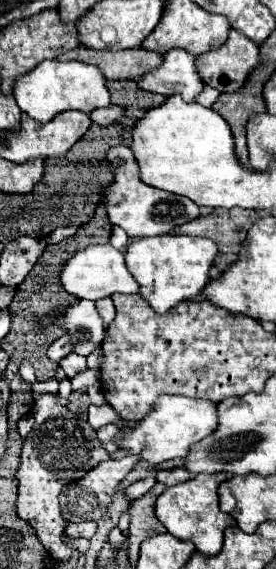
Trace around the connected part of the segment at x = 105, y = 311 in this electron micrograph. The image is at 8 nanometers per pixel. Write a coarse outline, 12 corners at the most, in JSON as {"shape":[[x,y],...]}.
{"shape":[[99,299],[99,311],[103,323],[115,319],[115,307],[111,299]]}

